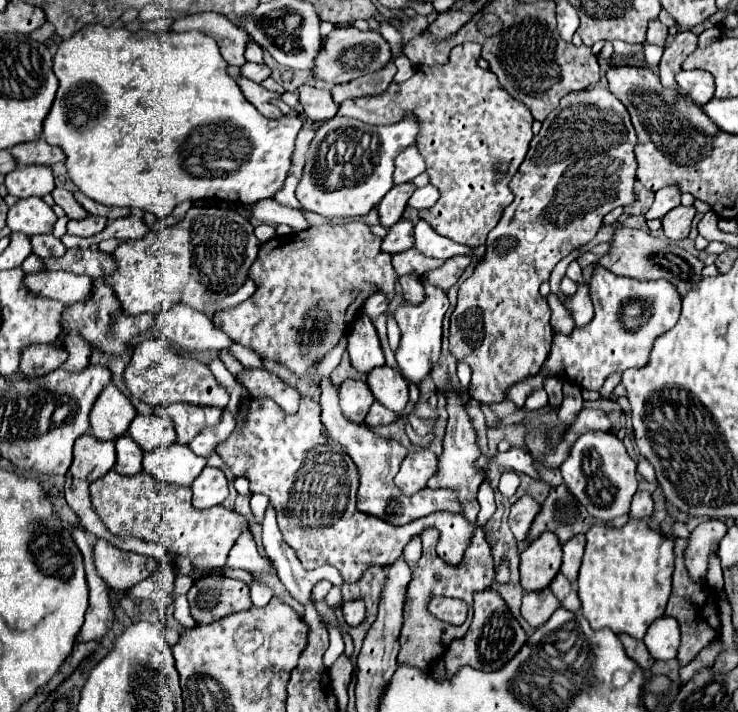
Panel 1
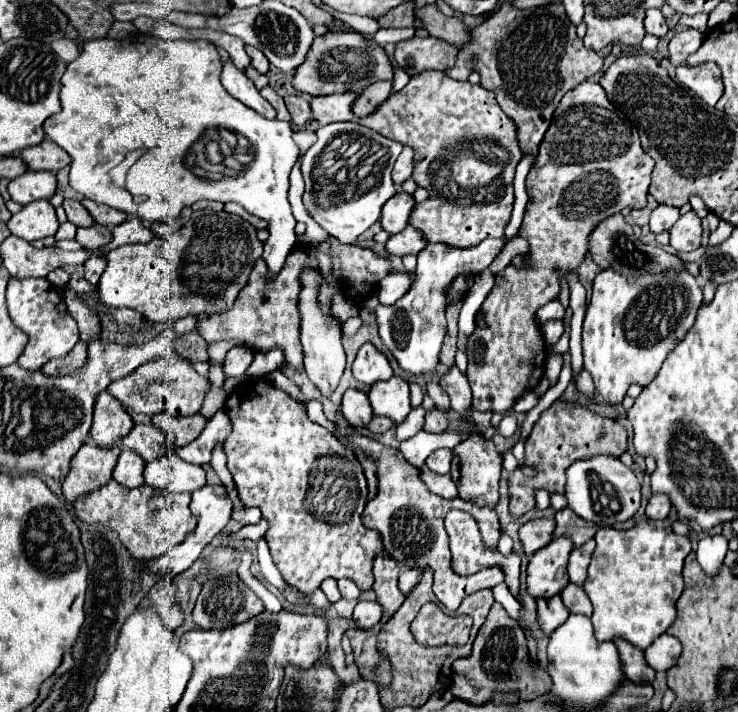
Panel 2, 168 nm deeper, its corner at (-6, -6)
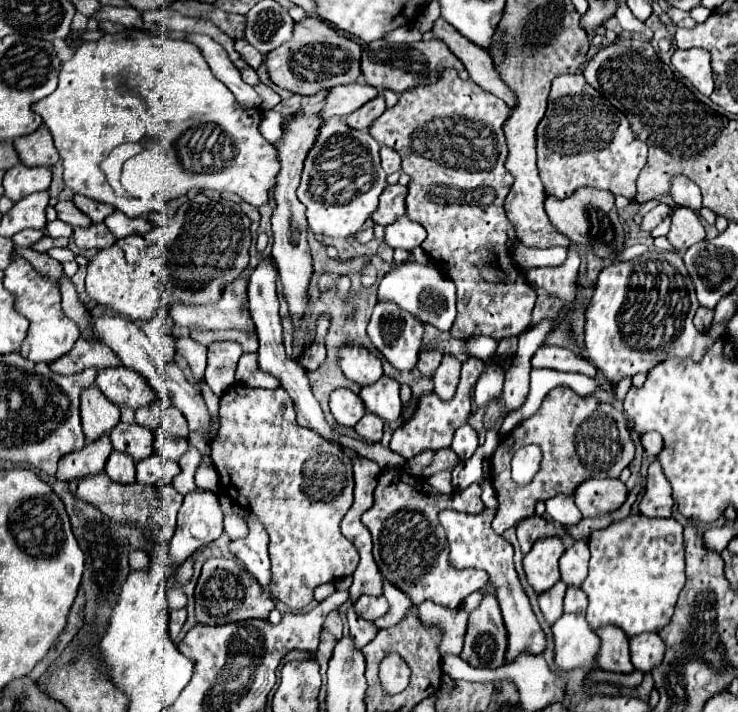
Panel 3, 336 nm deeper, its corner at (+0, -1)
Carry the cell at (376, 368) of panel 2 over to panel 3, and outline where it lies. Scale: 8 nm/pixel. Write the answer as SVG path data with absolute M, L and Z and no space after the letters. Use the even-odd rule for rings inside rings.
M343 344L337 352L337 358L339 358L339 368L341 372L357 382L359 386L367 386L367 384L373 384L381 378L383 374L383 368L381 368L381 360L369 352L365 346L359 346L359 344Z

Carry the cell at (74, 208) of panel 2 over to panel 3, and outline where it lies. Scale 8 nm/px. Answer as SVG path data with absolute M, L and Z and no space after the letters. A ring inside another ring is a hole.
M59 202L55 206L57 210L57 218L71 224L73 228L87 228L91 226L91 218L87 214L83 214L81 210L77 210L77 206L73 202Z

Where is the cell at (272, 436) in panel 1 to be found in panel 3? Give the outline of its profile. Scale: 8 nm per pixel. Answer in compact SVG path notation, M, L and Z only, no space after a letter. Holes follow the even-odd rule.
M237 384L221 396L217 418L219 436L211 444L211 460L219 474L221 492L235 506L257 514L269 534L271 596L289 608L305 608L317 586L351 576L359 564L357 548L339 530L339 522L353 502L353 464L341 454L339 446L331 446L331 442L313 434L313 430L305 430L297 424L293 402L289 402L289 396L281 388L251 390Z

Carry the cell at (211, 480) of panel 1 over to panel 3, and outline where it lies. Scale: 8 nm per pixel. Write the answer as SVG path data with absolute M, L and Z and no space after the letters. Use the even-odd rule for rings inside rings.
M191 492L177 514L177 530L169 544L169 558L185 562L201 546L223 534L223 514L213 492Z

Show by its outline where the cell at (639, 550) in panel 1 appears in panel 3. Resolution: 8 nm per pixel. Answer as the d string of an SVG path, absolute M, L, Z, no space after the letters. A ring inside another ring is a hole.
M643 514L627 516L603 530L595 530L589 536L589 576L581 584L589 598L587 622L595 630L599 626L619 626L627 636L637 636L643 632L657 632L661 626L669 624L677 594L685 584L685 550L683 550L683 526L677 520L645 518Z

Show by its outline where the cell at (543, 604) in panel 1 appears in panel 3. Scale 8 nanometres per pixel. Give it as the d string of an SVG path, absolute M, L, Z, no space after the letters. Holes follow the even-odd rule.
M557 582L551 590L539 594L539 606L549 624L555 624L563 616L563 596L567 586L563 582Z

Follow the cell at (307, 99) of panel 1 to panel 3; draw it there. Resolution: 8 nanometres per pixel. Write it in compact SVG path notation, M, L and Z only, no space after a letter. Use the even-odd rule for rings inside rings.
M345 84L345 86L335 86L329 90L329 96L325 100L325 106L321 110L323 118L331 118L331 116L347 116L351 112L355 112L357 108L361 108L363 104L367 104L369 100L377 98L379 90L369 86L369 84Z

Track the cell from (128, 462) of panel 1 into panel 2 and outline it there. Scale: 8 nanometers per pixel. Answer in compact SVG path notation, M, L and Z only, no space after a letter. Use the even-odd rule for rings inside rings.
M123 449L113 471L113 479L125 487L141 487L145 483L143 469L145 469L145 461L135 451Z

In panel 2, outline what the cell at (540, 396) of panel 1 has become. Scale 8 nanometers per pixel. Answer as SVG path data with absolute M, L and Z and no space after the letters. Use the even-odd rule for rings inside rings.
M531 391L531 393L527 393L527 395L523 395L523 397L517 399L513 411L517 411L517 413L527 413L527 411L531 411L537 403L539 403L539 397Z

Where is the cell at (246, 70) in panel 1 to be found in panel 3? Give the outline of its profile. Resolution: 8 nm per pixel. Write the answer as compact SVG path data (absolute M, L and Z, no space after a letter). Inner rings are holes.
M237 60L235 62L235 66L237 66L237 70L241 72L241 78L247 82L247 84L251 84L251 86L257 86L259 84L259 78L257 78L257 72L245 62L245 60Z

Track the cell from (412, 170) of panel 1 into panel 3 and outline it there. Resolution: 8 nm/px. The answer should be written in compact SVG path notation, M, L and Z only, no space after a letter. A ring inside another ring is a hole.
M381 146L381 166L385 170L385 174L393 174L401 170L401 158L395 150L391 150L389 146Z

